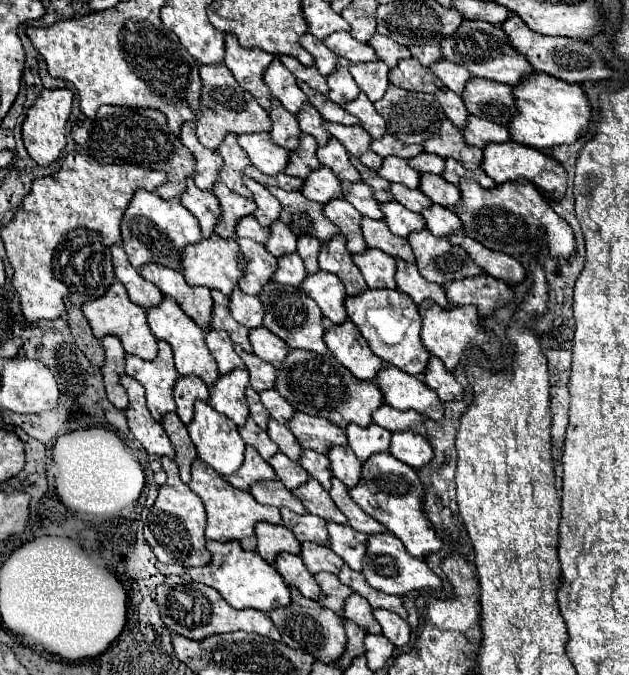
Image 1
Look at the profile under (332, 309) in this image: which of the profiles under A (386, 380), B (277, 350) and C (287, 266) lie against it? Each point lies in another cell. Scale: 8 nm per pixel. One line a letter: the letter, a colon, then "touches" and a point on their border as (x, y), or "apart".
A: apart
B: apart
C: touches (302, 280)

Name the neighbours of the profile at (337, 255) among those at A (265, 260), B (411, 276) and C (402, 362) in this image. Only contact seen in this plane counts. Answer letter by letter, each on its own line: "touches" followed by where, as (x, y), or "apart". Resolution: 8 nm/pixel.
A: apart
B: apart
C: touches (357, 293)

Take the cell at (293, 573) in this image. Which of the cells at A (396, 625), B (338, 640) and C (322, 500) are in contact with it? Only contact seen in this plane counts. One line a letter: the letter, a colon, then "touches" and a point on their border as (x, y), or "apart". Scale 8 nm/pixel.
A: apart
B: touches (301, 593)
C: apart

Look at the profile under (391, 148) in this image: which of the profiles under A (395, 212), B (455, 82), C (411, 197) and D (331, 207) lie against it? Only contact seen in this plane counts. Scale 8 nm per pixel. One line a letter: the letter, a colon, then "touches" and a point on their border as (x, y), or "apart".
A: apart
B: apart
C: apart
D: apart

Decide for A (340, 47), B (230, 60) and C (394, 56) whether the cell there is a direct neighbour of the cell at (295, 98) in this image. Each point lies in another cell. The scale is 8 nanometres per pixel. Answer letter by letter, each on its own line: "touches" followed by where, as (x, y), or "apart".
A: apart
B: touches (263, 77)
C: apart

